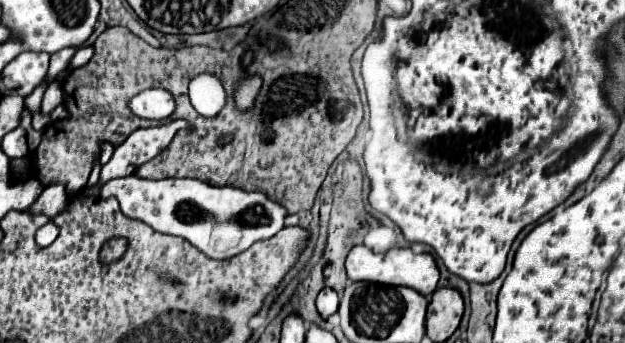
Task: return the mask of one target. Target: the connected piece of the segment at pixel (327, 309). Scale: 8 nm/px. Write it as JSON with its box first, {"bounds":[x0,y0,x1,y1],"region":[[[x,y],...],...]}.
{"bounds":[317,288,339,318],"region":[[[325,288],[325,290],[319,292],[319,296],[317,296],[317,310],[319,310],[319,314],[323,318],[335,314],[337,306],[339,306],[339,296],[337,296],[337,292],[333,288]]]}

